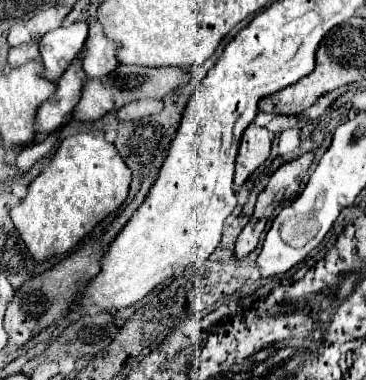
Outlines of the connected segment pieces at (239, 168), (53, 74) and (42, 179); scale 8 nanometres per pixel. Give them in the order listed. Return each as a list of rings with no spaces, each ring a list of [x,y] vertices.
[[[249,125],[245,137],[241,139],[241,149],[237,151],[235,163],[235,189],[245,183],[245,179],[269,157],[273,133],[267,127]]]
[[[83,21],[49,31],[39,43],[43,59],[43,77],[49,81],[57,81],[77,57],[77,53],[83,49],[85,39],[87,23]]]
[[[101,129],[77,133],[61,141],[47,167],[29,183],[27,197],[11,207],[11,219],[37,261],[63,255],[127,199],[129,183],[129,167],[115,145],[105,141]]]

